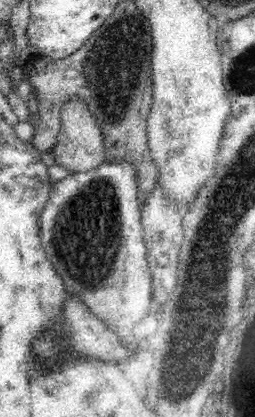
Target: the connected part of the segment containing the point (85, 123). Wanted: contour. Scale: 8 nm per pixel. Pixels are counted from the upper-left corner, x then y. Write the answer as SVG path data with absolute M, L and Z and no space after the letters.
M72 96L62 106L60 122L61 127L56 144L50 151L54 155L56 164L64 167L69 173L82 173L101 166L104 163L106 152L104 136L89 106L79 96Z

